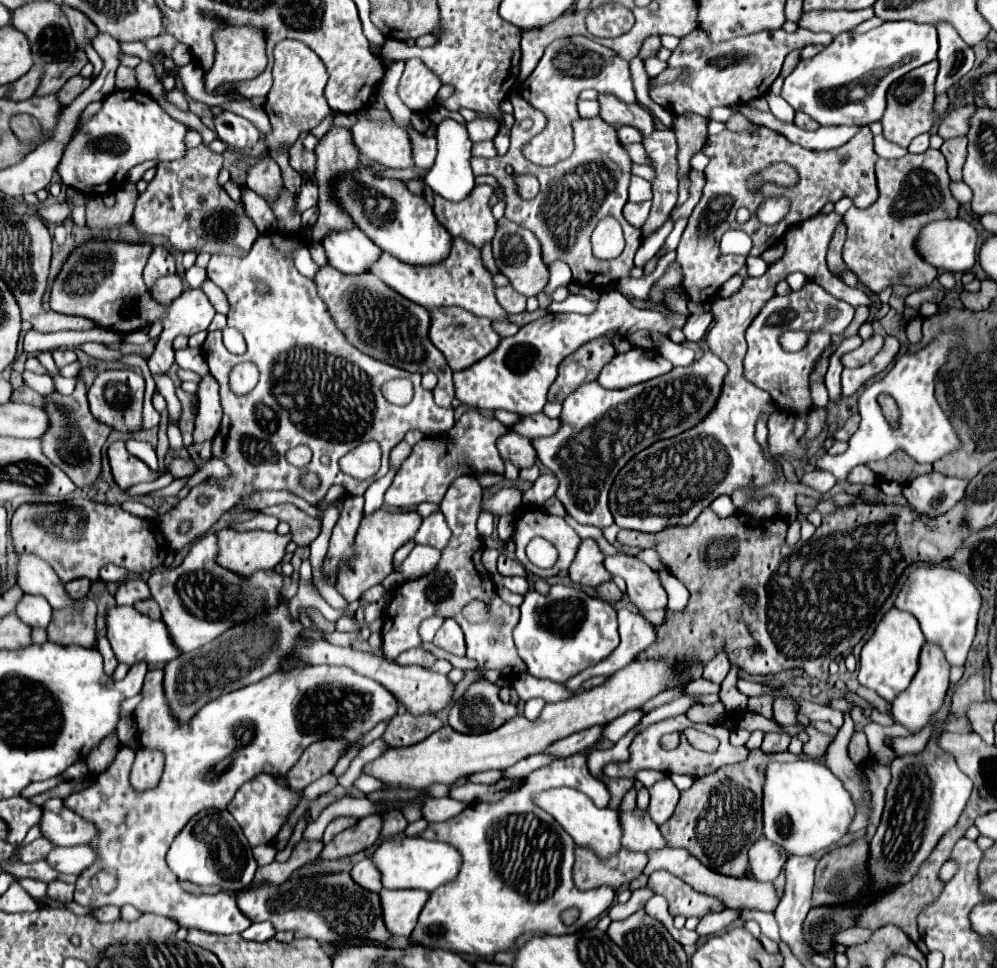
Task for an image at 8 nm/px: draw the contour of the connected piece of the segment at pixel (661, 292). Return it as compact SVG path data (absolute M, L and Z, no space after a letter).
M673 262L673 264L665 270L665 274L653 284L653 288L651 288L651 292L649 292L649 296L647 296L645 300L631 298L629 302L631 302L635 308L643 308L643 310L647 310L647 308L651 308L653 304L661 302L663 296L665 296L665 292L667 292L669 288L679 286L679 284L681 284L681 268L677 268L677 262Z

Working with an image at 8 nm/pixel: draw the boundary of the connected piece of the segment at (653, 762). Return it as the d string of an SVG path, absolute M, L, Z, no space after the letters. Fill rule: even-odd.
M685 714L681 716L675 716L675 718L669 718L669 720L661 720L661 722L655 722L655 724L649 724L645 726L641 732L635 734L631 746L629 746L629 760L627 762L609 762L603 766L603 772L607 776L615 776L615 778L633 778L637 770L643 770L643 768L651 768L651 770L671 770L673 774L697 774L697 776L707 776L711 772L715 772L719 766L725 766L725 764L737 764L737 762L743 762L749 754L749 750L745 746L731 746L729 744L729 732L725 728L719 728L719 726L713 726L713 724L695 724L691 722ZM685 728L697 728L709 736L715 736L719 740L719 750L715 754L707 754L707 752L701 752L701 750L695 750L683 730ZM669 732L679 732L681 734L681 744L677 750L663 750L659 746L659 740L663 734L669 734Z

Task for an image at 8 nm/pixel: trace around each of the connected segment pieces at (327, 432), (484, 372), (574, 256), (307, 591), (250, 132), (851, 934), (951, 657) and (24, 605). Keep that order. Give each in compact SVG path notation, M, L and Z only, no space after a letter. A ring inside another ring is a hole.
M279 232L263 234L245 258L213 254L209 260L207 278L225 292L229 300L227 326L237 328L245 336L247 352L241 356L231 354L223 346L221 332L209 332L203 342L209 372L221 384L223 408L219 430L211 442L211 458L221 458L231 474L227 478L207 478L191 488L185 500L171 506L169 512L159 514L157 522L171 550L181 550L197 540L223 512L259 490L287 490L309 504L321 502L333 484L343 484L347 494L365 494L371 480L357 480L343 474L337 464L343 454L365 440L377 440L383 450L383 462L373 476L375 480L389 472L389 452L403 440L405 432L419 428L423 434L439 434L455 424L453 408L439 408L433 402L433 394L421 386L421 374L383 364L345 340L317 296L315 284L299 274L289 260L289 252L301 246L303 242L297 236ZM255 280L263 282L269 290L259 292ZM245 360L257 364L261 378L251 394L235 396L229 390L227 378L231 368ZM391 378L411 378L415 396L407 406L393 406L383 398L381 384ZM299 444L309 446L313 452L313 460L305 468L295 468L285 458L285 454ZM323 454L331 458L329 466L321 464ZM303 472L315 472L321 486L317 490L303 488L299 484ZM201 494L209 496L211 502L207 506L197 504ZM183 520L193 522L189 534L177 532Z
M549 314L545 318L533 320L525 324L515 336L503 338L499 346L483 360L469 366L467 370L455 372L455 398L479 410L509 410L515 414L533 414L519 416L519 422L515 422L511 430L529 440L539 436L551 436L557 432L559 420L545 416L541 410L547 402L547 390L557 376L557 366L581 344L603 336L603 324L603 316L583 314Z
M511 96L513 104L513 116L515 124L511 128L511 146L505 156L495 158L471 158L473 174L491 174L497 178L499 188L503 192L505 200L505 218L531 230L537 240L541 242L541 256L545 264L551 264L555 260L563 260L569 264L573 272L573 280L581 282L591 288L605 288L607 284L619 282L621 278L629 278L635 250L641 244L641 232L633 228L621 214L625 202L627 202L627 188L631 178L631 158L623 150L623 146L617 140L617 132L613 126L607 126L599 116L589 120L575 120L573 132L575 132L575 152L571 158L559 162L557 166L535 166L527 162L521 156L521 146L529 142L535 132L539 132L539 124L545 122L543 112L537 112L529 102L525 102L521 96ZM505 166L513 166L515 172L531 172L537 176L541 190L533 200L521 200L515 192L513 180L505 174ZM605 216L613 216L619 220L623 234L625 234L625 250L617 260L601 262L595 260L591 254L591 232L597 226L599 220Z
M299 580L299 592L297 592L297 596L295 596L293 600L289 600L289 610L291 610L293 618L297 618L297 610L299 610L301 606L305 606L305 608L313 606L313 608L317 608L327 620L337 622L341 616L347 616L347 614L353 614L353 616L355 616L355 612L357 612L357 608L359 608L359 602L355 601L353 604L349 604L345 610L335 610L335 608L331 608L331 606L317 594L317 590L313 590L311 580L309 580L309 584L303 584L303 586L301 586L301 580Z
M229 110L215 114L213 126L215 126L217 138L221 138L225 144L233 148L251 148L259 142L257 128L243 116L237 116Z
M849 928L843 932L837 932L837 936L833 936L833 940L837 940L837 944L857 944L857 942L865 942L865 938L869 938L873 934L873 930L865 930L865 928Z
M919 566L903 582L895 606L899 610L911 612L919 620L925 640L939 644L949 664L953 666L965 664L967 652L975 638L977 614L981 608L981 596L965 574L943 566Z
M25 594L17 602L17 616L31 628L33 626L47 628L47 624L51 622L51 614L53 614L53 608L49 608L49 602L43 596Z

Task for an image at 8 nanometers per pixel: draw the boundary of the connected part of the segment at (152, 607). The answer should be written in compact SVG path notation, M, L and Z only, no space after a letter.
M149 598L149 600L139 600L139 602L135 604L135 608L137 608L141 614L151 616L153 620L159 620L159 616L161 616L157 602L155 602L155 600L151 600L151 598Z

